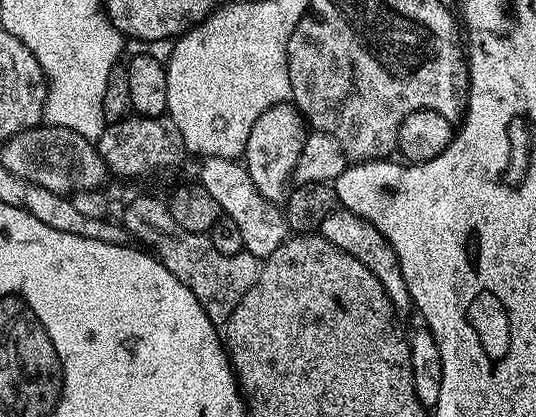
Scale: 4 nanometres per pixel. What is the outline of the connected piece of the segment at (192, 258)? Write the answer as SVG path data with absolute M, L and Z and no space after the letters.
M156 196L134 197L124 208L122 225L128 231L129 237L138 239L135 241L154 250L155 255L165 264L172 266L175 265L175 260L180 260L180 281L196 295L202 310L206 310L206 314L217 326L228 323L230 314L234 314L234 306L238 306L238 302L246 298L246 290L254 286L260 273L261 257L245 251L227 256L214 250L207 235L182 230L182 226L178 226L178 222L170 218L167 203Z

